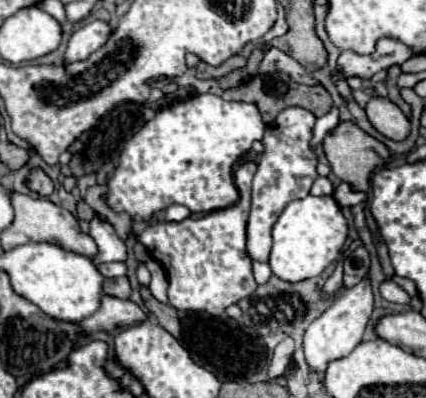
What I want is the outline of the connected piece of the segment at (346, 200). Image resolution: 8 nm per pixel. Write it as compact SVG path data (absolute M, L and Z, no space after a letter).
M341 182L341 184L335 188L333 196L335 196L335 200L337 200L341 206L357 206L357 204L365 202L365 198L367 198L365 192L353 190L347 182Z

